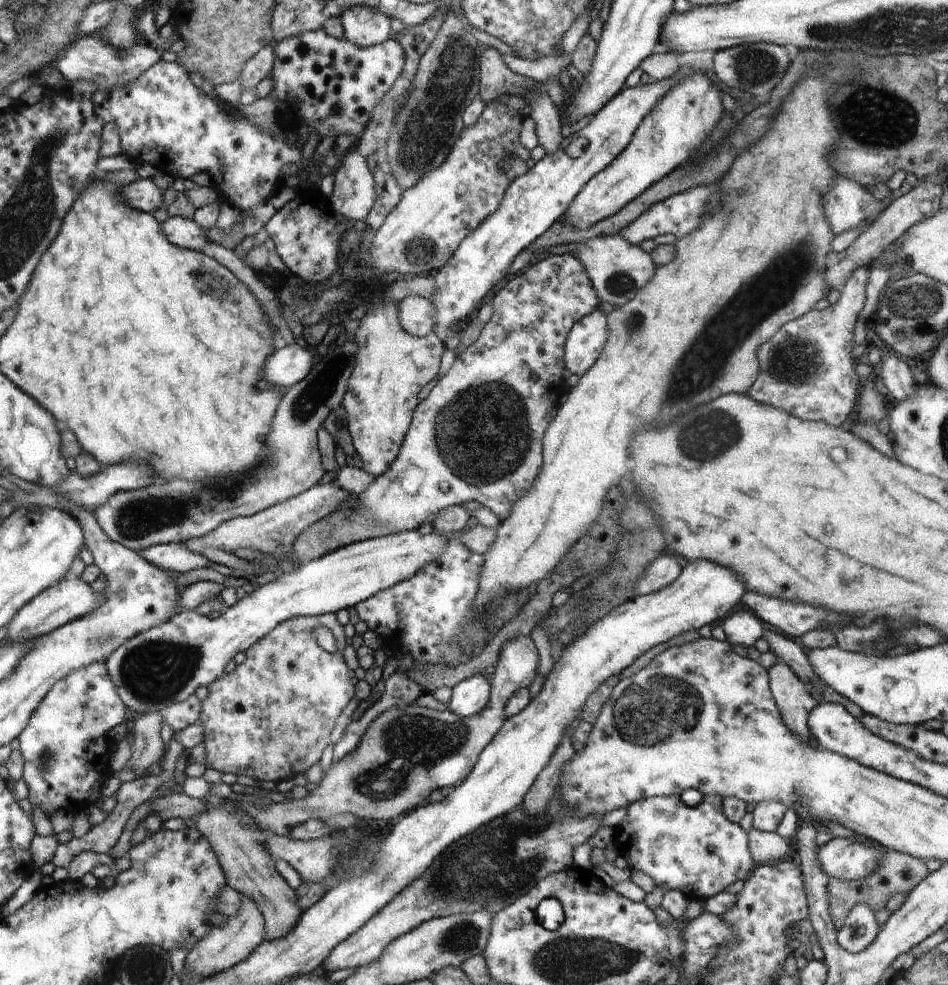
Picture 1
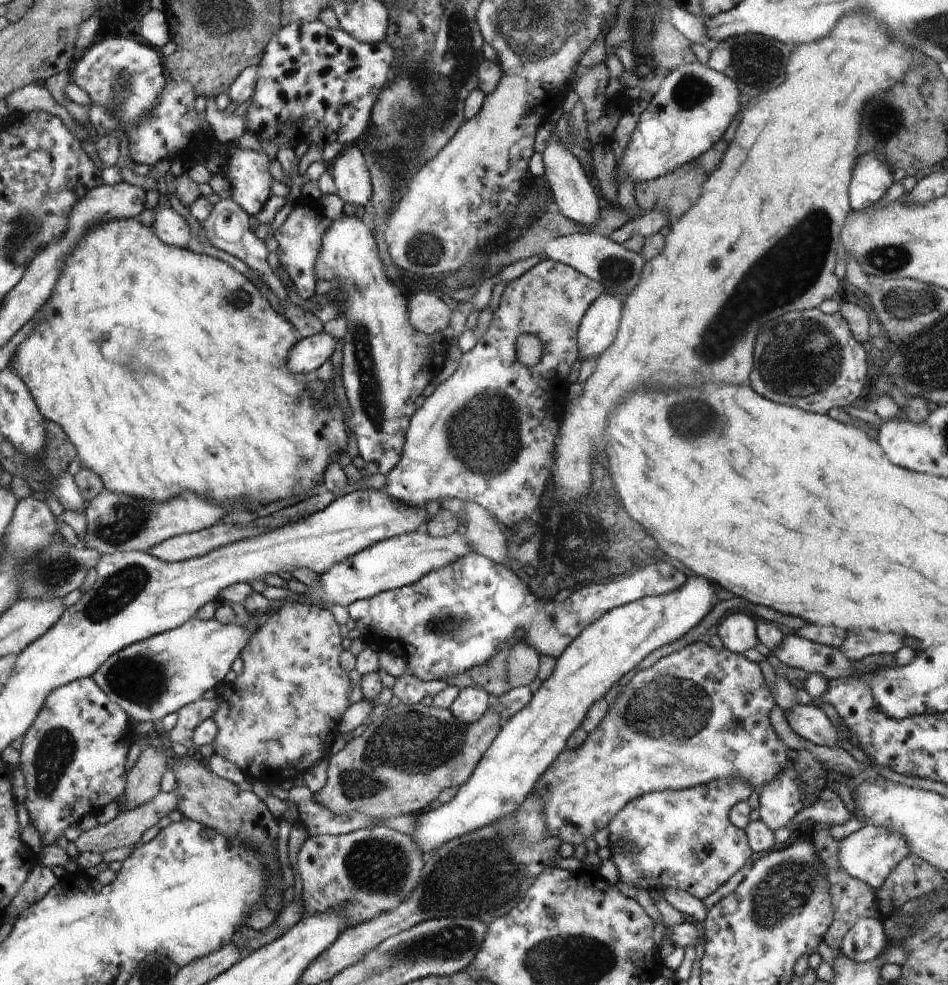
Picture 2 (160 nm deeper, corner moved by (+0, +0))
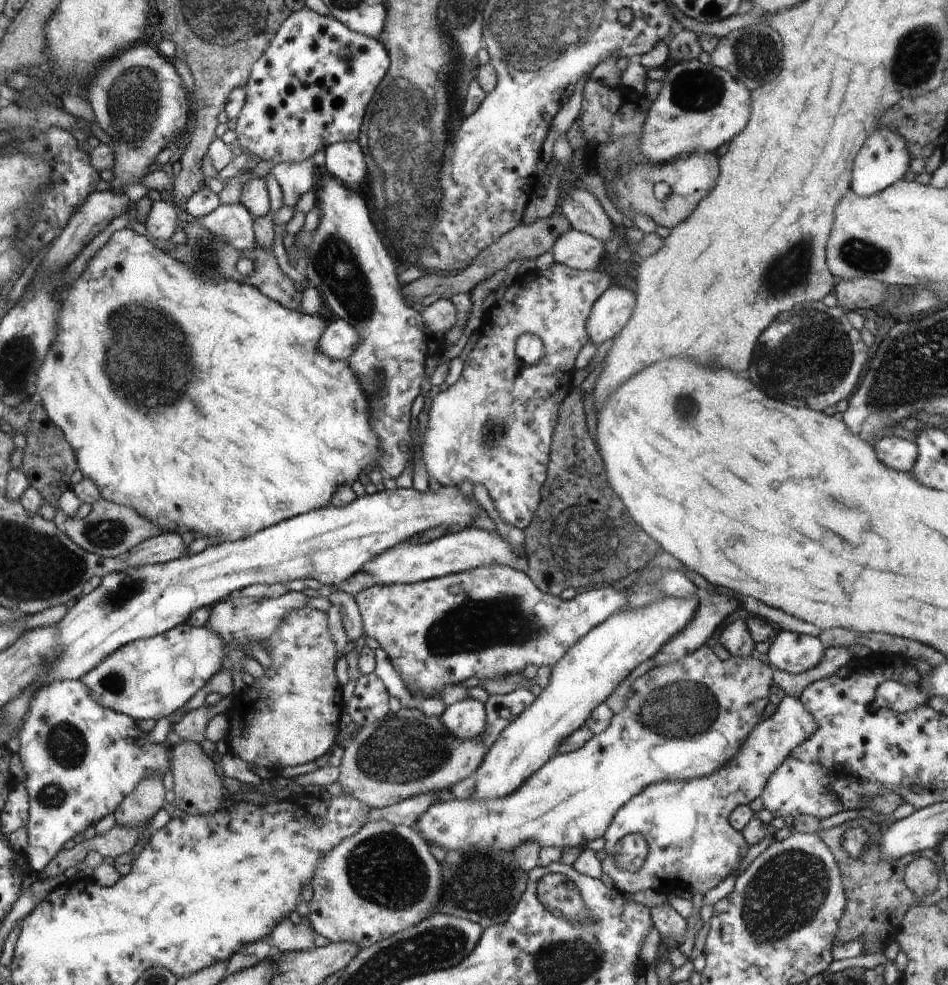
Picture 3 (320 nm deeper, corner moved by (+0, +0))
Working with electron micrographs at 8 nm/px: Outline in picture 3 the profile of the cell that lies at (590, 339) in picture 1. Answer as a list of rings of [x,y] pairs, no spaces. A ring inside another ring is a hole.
[[[608,287],[592,305],[586,326],[589,340],[597,347],[614,338],[631,317],[635,294],[623,287]]]

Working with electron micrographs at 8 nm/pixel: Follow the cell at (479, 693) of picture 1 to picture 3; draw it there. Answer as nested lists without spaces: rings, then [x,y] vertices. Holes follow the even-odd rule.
[[[476,699],[447,704],[439,717],[460,740],[476,739],[487,728],[486,705]]]

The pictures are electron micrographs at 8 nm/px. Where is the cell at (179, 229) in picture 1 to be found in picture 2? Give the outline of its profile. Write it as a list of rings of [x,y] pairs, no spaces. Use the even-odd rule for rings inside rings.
[[[166,194],[159,196],[153,231],[164,244],[182,249],[190,240],[191,232],[185,218],[170,206],[166,206],[166,198]]]

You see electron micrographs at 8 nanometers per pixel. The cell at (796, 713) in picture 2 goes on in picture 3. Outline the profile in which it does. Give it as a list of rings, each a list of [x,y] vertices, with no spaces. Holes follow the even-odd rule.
[[[786,695],[776,708],[776,711],[767,720],[762,719],[756,728],[748,735],[743,742],[736,756],[732,757],[722,768],[708,773],[707,775],[688,779],[686,781],[660,781],[649,784],[643,791],[619,808],[612,822],[605,832],[605,846],[603,848],[607,857],[601,862],[601,869],[608,874],[615,884],[615,888],[626,896],[634,895],[634,888],[638,888],[638,882],[634,884],[634,874],[618,868],[615,864],[614,847],[618,841],[627,834],[640,833],[648,843],[648,854],[643,867],[639,870],[644,886],[642,888],[653,888],[653,878],[662,882],[662,891],[671,892],[682,890],[690,892],[703,892],[718,886],[729,874],[736,872],[740,862],[746,856],[749,849],[745,836],[737,831],[729,821],[731,812],[742,804],[752,802],[764,790],[770,775],[787,759],[792,749],[802,744],[818,728],[816,719],[802,704],[799,698]]]

